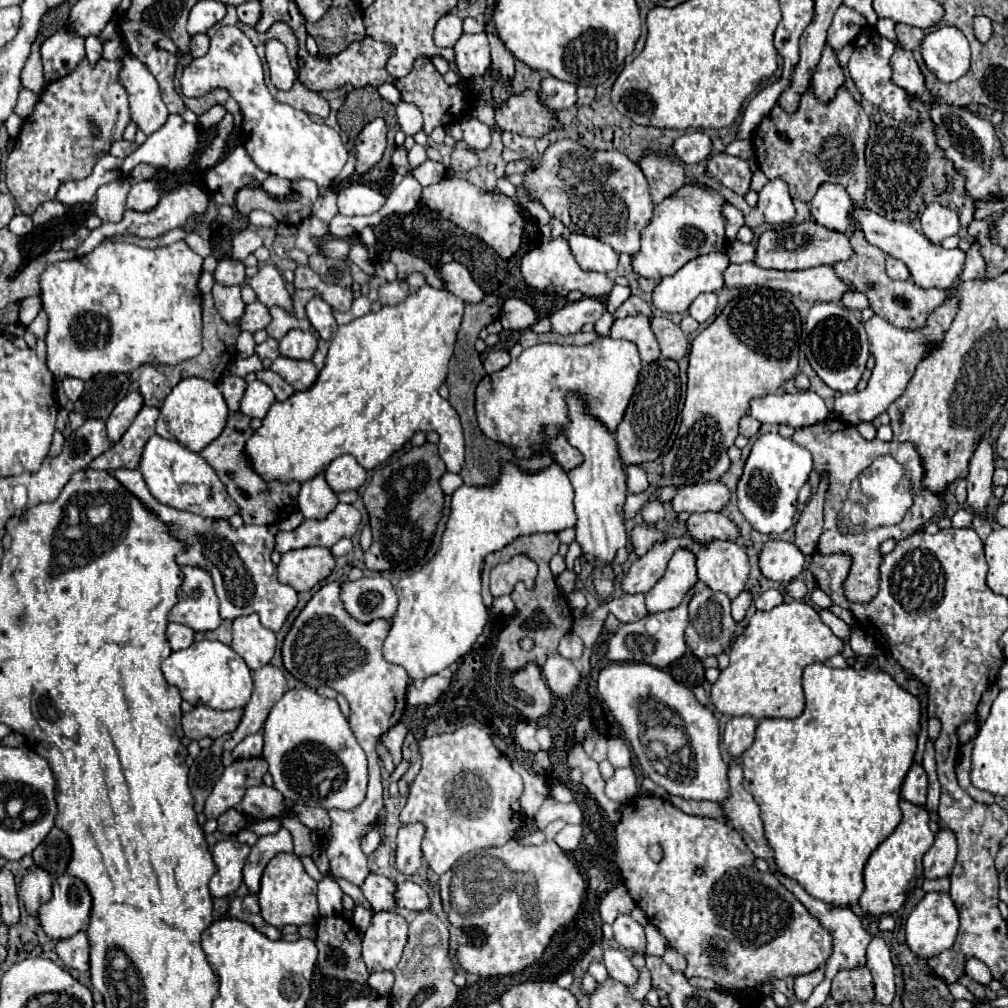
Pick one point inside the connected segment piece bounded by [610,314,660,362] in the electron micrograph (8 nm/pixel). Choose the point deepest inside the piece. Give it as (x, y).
(637, 329)

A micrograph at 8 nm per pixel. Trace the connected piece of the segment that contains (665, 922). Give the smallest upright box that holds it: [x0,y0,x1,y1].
[598,794,832,990]

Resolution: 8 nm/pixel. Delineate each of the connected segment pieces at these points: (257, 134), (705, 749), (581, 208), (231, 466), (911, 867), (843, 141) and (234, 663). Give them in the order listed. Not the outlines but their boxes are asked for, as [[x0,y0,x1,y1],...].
[[182,26,348,196],[598,662,728,802],[522,138,654,256],[200,412,300,524],[860,800,934,916],[752,86,870,206],[162,640,252,710]]

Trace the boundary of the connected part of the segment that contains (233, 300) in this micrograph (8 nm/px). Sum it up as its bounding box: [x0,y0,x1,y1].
[212,284,246,324]

